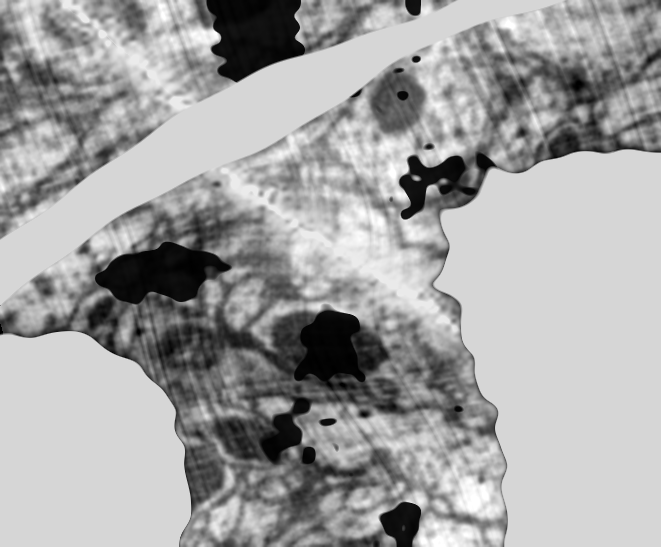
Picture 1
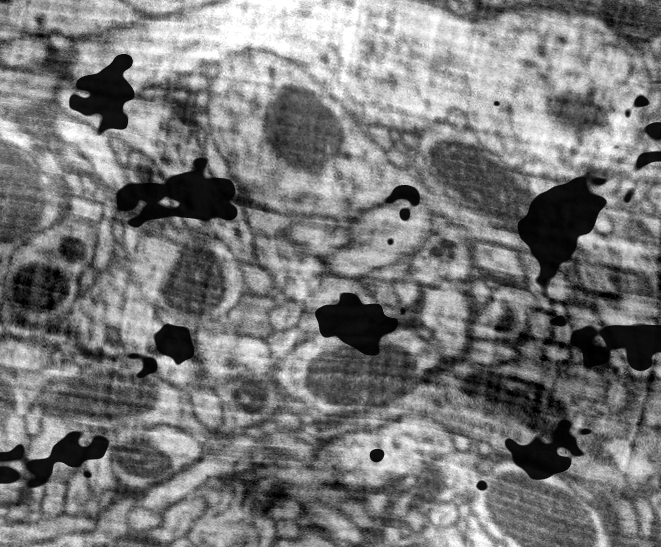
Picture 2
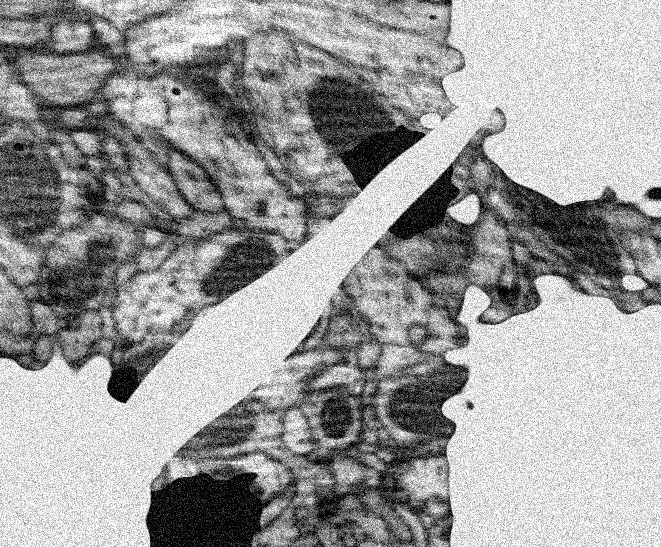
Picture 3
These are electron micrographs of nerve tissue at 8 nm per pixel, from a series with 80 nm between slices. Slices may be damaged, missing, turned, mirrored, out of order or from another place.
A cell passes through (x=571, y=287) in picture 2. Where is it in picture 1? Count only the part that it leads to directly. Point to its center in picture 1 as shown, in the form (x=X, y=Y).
(x=23, y=308)

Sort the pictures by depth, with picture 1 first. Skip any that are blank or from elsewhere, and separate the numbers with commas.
1, 2, 3

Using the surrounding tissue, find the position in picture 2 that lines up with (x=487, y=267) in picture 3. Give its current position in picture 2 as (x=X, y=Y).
(x=413, y=240)

